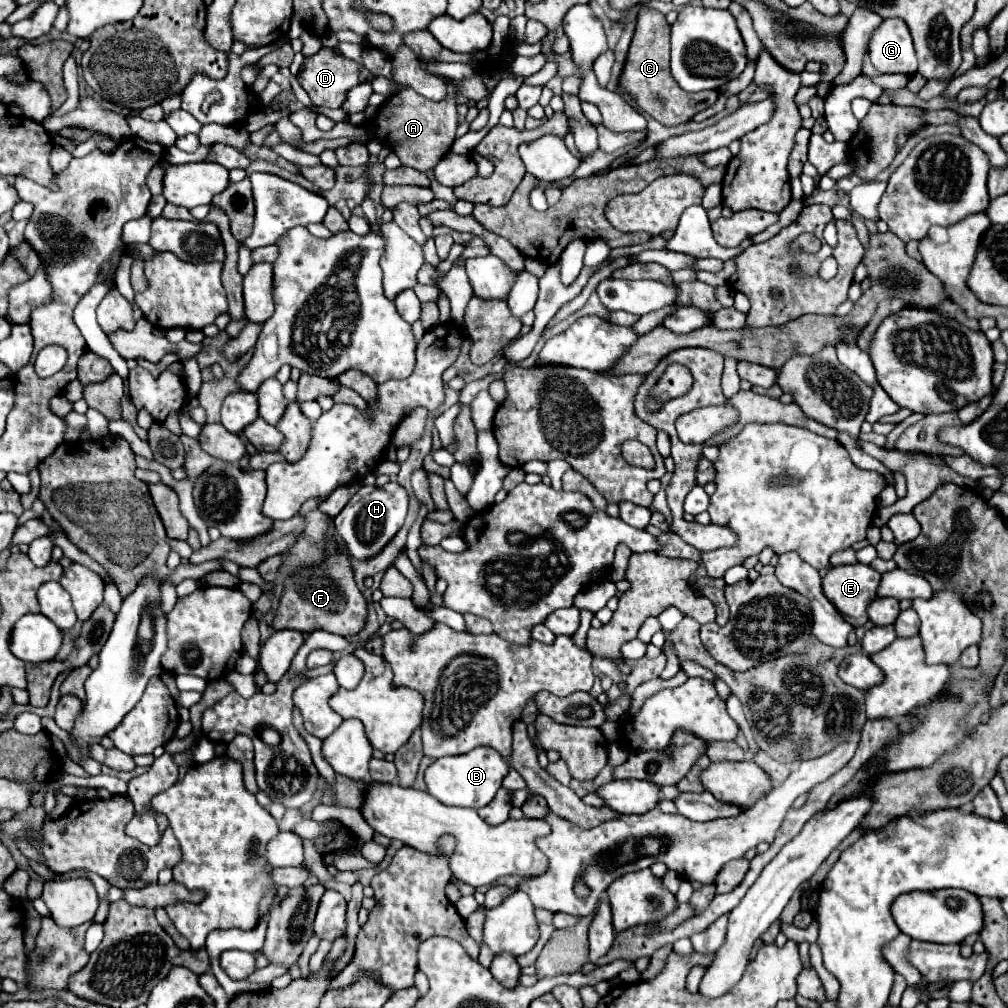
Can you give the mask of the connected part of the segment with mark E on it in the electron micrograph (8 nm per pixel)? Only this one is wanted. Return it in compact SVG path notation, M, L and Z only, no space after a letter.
M862 563L830 567L822 579L822 591L850 625L860 627L868 621L866 609L876 599L880 577L878 571Z

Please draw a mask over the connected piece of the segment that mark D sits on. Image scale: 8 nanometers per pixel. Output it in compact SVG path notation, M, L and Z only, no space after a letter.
M322 47L316 55L304 61L300 85L306 89L314 105L338 109L346 97L346 91L358 83L360 65L354 59L336 55L328 47Z

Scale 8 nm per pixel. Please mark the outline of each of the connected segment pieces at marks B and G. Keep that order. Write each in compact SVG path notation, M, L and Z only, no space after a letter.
M476 747L466 755L436 759L426 769L424 781L426 781L428 793L448 807L480 809L494 799L496 791L502 787L502 779L506 773L508 773L508 763L498 751L488 749L488 747Z
M898 17L884 19L870 39L870 61L880 73L916 73L916 55L906 23Z

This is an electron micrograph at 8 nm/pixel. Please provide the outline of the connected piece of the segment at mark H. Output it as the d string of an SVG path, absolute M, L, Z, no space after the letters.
M386 483L384 487L362 485L358 493L348 501L348 505L334 517L334 525L340 537L348 543L350 553L356 559L368 559L376 555L402 527L408 513L408 493L398 483Z

